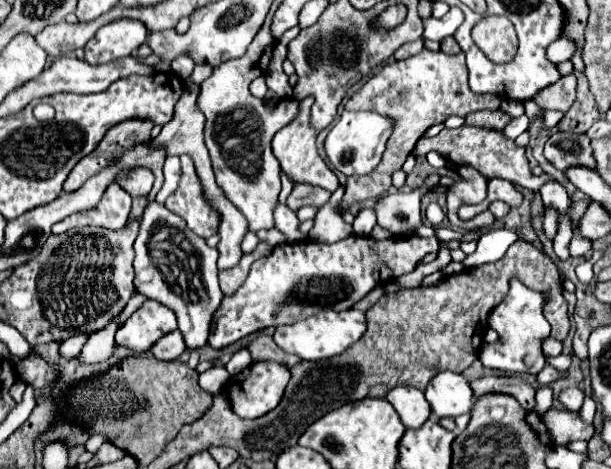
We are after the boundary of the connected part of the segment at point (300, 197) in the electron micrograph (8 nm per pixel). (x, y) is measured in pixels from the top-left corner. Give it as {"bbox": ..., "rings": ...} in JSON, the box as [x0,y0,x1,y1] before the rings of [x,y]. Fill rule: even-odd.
{"bbox":[286,185,330,211],"rings":[[[296,185],[292,189],[292,193],[288,195],[286,199],[286,205],[292,209],[292,211],[298,211],[300,207],[306,207],[306,205],[314,205],[314,207],[322,207],[328,203],[330,199],[330,191],[326,189],[320,189],[320,187],[310,187],[310,185]]]}

